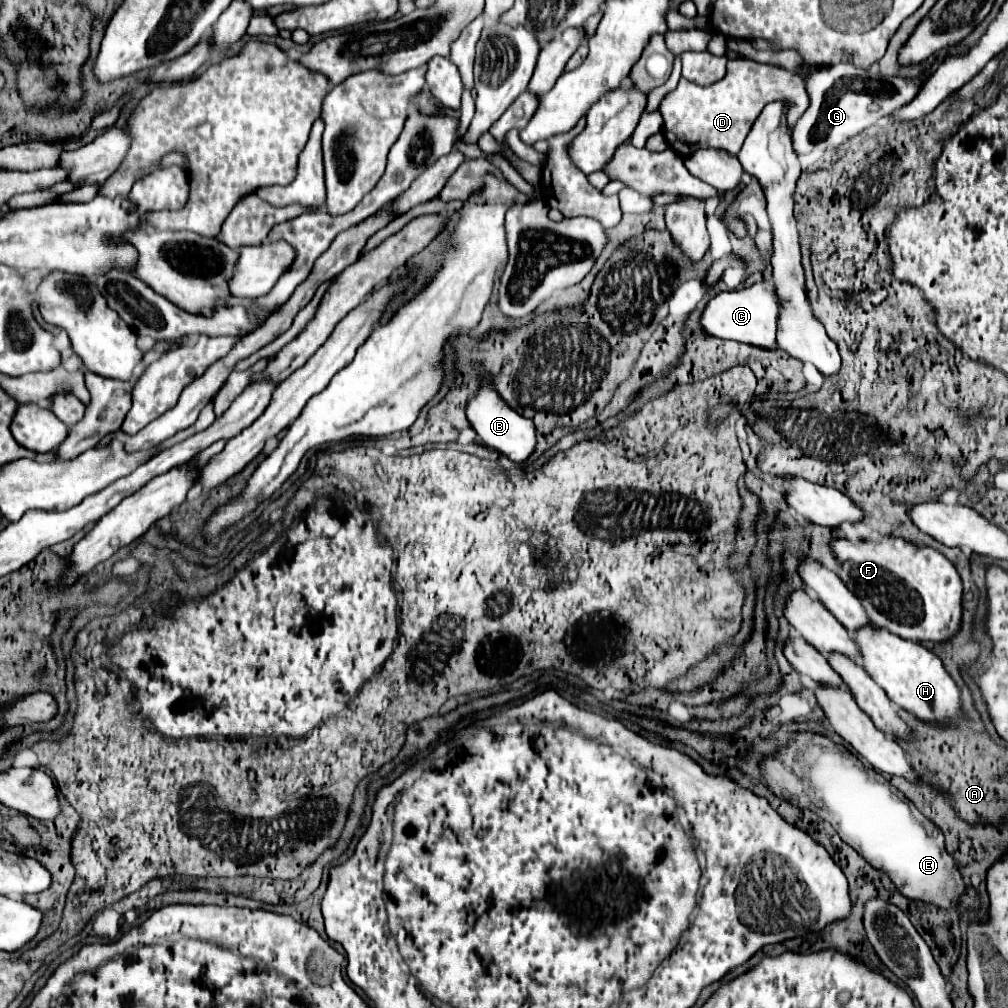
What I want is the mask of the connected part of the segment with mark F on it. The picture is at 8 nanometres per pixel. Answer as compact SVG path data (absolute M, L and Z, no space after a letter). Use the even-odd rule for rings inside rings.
M882 537L882 541L860 539L858 543L850 539L832 539L830 549L840 567L840 579L844 585L860 599L868 619L872 623L912 641L944 641L950 639L960 629L962 615L962 581L956 567L936 549L918 547L902 537Z

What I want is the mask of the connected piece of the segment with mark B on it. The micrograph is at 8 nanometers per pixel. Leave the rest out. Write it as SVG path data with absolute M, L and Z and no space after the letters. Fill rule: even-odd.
M486 371L478 377L478 389L466 403L466 419L472 425L472 429L476 431L476 435L482 439L482 443L486 443L494 451L506 455L514 463L524 463L532 455L532 451L536 447L534 423L530 419L524 419L522 415L518 415L500 397L500 393L496 391L496 387L492 383L492 375L486 373Z

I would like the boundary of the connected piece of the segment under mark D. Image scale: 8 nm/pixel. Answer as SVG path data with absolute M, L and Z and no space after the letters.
M728 59L726 75L708 87L700 87L680 77L678 87L666 93L666 97L660 103L666 141L682 157L688 157L688 153L692 153L694 149L704 147L726 149L738 155L754 119L760 115L766 103L776 99L790 99L794 103L794 109L788 111L788 121L790 125L796 125L800 115L808 107L808 93L802 77L784 71L782 67L750 59Z

